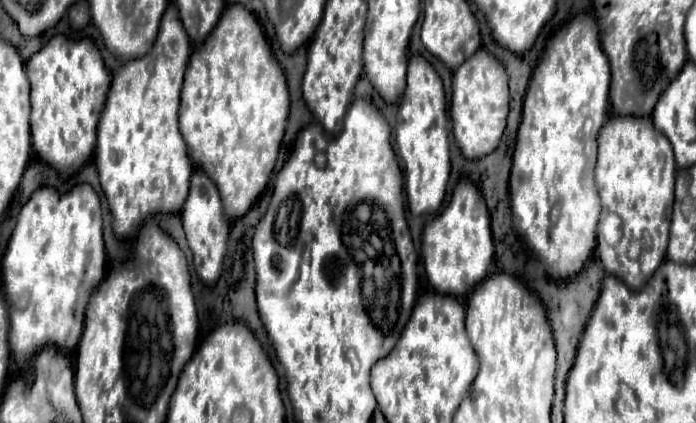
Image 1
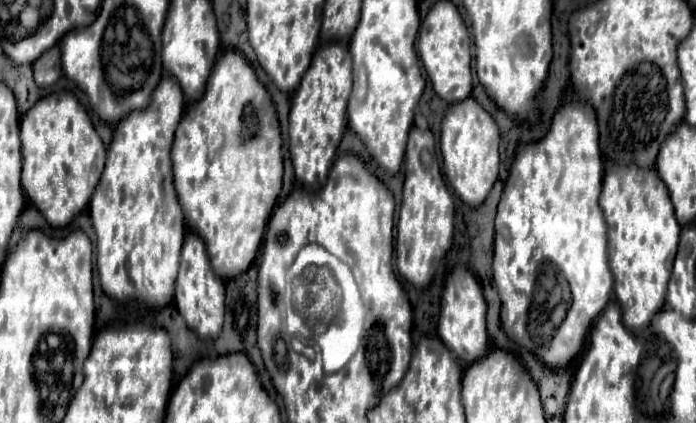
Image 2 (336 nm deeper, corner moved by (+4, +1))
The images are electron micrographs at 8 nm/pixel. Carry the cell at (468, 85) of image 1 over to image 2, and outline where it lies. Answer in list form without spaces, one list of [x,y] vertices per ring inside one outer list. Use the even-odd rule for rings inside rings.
[[[475,97],[453,103],[447,109],[441,123],[441,155],[445,175],[455,193],[471,207],[481,205],[499,173],[499,129],[495,119],[475,101]]]

